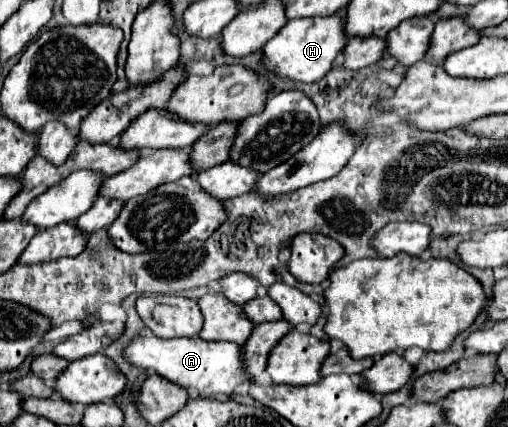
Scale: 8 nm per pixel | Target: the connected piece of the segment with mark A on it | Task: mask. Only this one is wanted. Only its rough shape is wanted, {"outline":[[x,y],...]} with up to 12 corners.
{"outline":[[198,336],[134,338],[124,356],[204,398],[228,400],[242,346]]}

